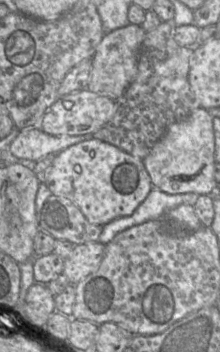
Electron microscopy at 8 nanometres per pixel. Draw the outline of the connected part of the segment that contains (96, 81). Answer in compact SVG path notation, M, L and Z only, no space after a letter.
M128 24L105 34L92 57L87 89L114 101L122 97L137 74L138 56L145 36L141 25Z

